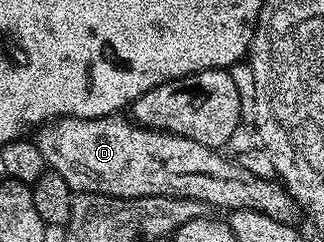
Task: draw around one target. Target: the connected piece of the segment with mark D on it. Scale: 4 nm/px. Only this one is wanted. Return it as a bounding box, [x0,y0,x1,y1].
[35,115,295,222]

